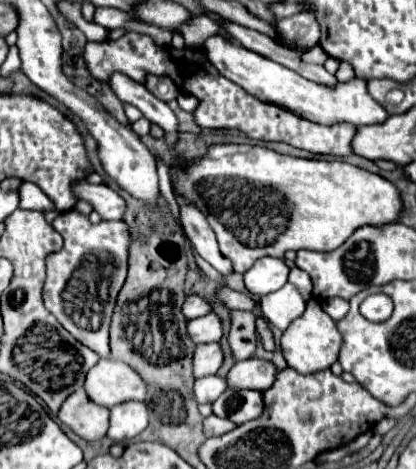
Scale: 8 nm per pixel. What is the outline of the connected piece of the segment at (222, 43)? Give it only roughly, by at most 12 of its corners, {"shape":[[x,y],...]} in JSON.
{"shape":[[224,35],[208,61],[250,95],[314,123],[382,123],[366,81],[334,89]]}

